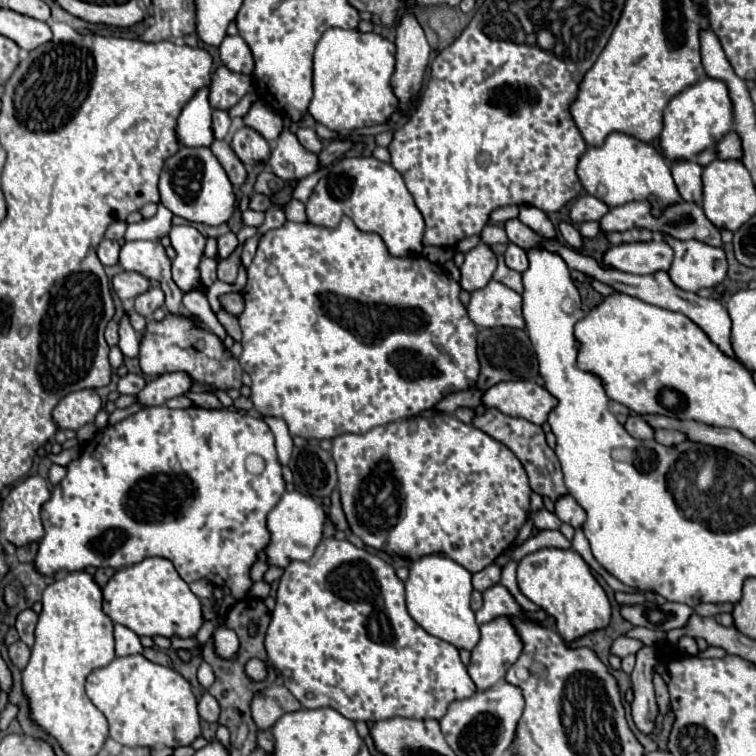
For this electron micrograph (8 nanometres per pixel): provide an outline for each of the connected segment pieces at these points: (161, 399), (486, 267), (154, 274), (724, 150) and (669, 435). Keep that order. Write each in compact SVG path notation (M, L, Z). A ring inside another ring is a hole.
M186 373L160 375L146 383L146 387L136 395L136 401L144 407L164 405L168 399L188 393L190 387L192 387L192 381L190 377L186 377Z
M480 243L474 249L470 249L466 253L460 271L462 271L462 279L460 279L462 289L470 293L474 289L482 289L492 279L492 273L496 271L496 255L490 249L490 245Z
M126 241L120 251L120 265L124 271L134 271L154 281L165 295L170 313L178 313L182 305L182 291L174 285L170 275L170 259L160 241Z
M734 131L728 133L728 137L724 137L722 141L718 141L716 151L718 151L720 159L742 159L740 141L738 141L738 135Z
M656 429L654 431L654 439L662 445L678 445L686 439L684 433L678 433L678 431L666 431L666 429Z

